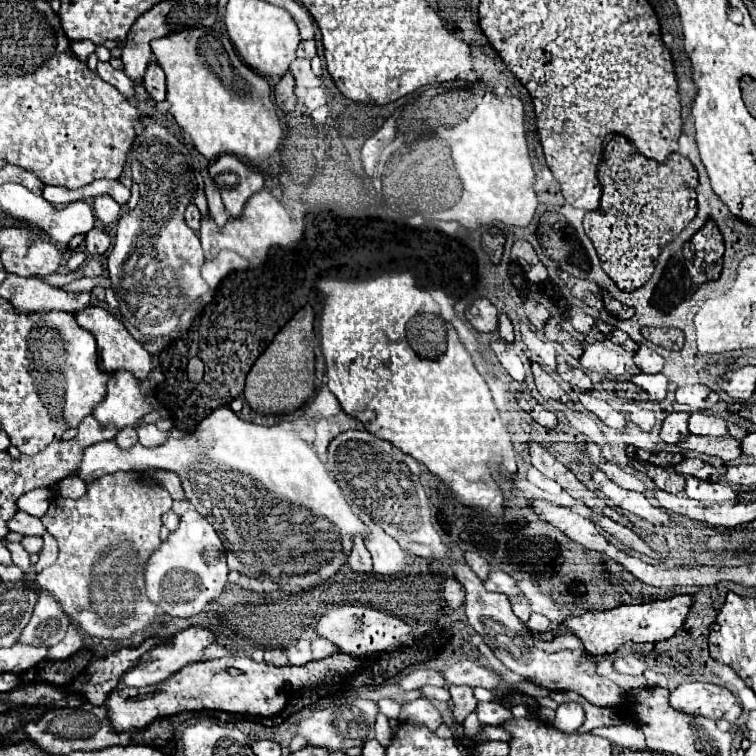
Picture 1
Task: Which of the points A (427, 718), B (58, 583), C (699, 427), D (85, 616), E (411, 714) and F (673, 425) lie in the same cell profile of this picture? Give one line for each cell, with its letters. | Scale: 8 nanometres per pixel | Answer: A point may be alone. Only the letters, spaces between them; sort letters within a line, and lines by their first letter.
A E
B D
C
F

